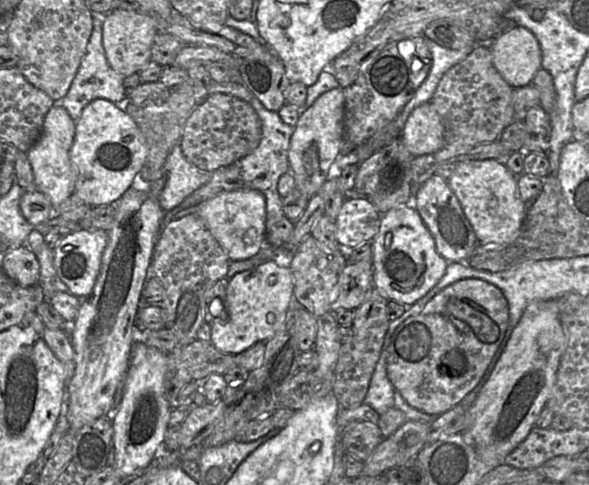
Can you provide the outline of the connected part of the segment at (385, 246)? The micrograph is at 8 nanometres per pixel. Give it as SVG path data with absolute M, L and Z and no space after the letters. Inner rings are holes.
M398 206L382 214L380 228L372 240L373 282L388 300L410 306L431 290L448 266L435 246L431 232L412 206Z

